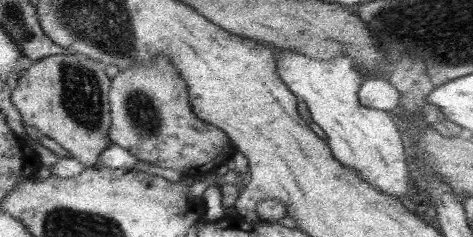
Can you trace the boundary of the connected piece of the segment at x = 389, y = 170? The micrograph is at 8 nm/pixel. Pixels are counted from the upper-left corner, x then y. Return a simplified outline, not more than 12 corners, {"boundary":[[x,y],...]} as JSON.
{"boundary":[[280,53],[277,71],[334,158],[384,194],[408,192],[409,152],[390,113],[358,99],[345,54]]}

